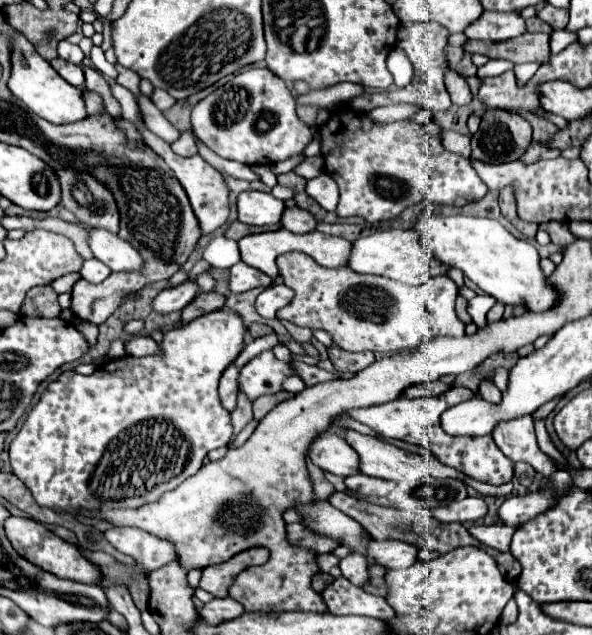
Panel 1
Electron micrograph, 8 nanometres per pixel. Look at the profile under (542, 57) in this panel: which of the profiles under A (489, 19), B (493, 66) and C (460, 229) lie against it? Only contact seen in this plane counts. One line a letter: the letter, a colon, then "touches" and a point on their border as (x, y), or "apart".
A: touches (497, 41)
B: touches (503, 59)
C: apart

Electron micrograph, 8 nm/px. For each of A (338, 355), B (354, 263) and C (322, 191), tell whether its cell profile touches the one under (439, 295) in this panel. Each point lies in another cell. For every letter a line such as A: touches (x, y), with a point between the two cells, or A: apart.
A: touches (353, 352)
B: touches (391, 278)
C: apart

